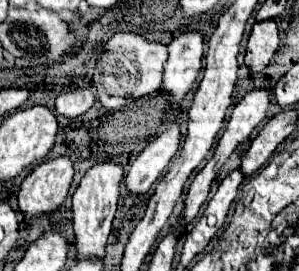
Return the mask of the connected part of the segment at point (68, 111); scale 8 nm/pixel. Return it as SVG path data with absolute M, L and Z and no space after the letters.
M91 87L71 89L71 91L63 91L57 97L55 109L59 115L63 115L67 119L75 119L75 117L81 117L85 111L89 111L93 101L95 101L95 93Z

